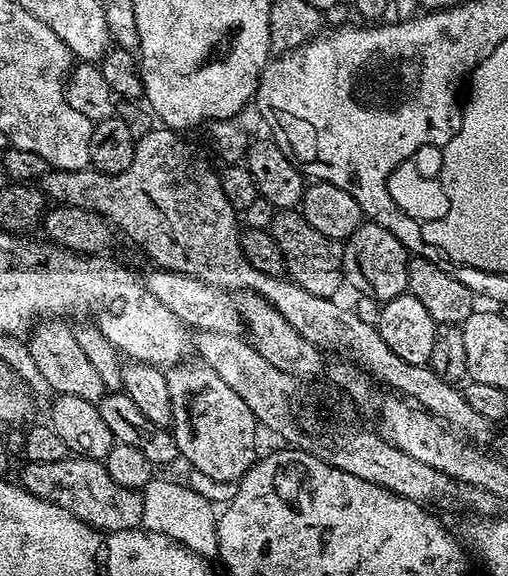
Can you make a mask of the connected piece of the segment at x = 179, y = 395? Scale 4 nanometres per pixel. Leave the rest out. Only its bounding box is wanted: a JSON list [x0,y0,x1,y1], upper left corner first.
[165,362,259,482]

